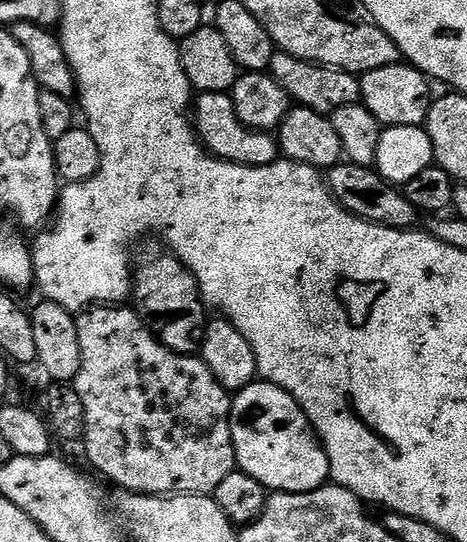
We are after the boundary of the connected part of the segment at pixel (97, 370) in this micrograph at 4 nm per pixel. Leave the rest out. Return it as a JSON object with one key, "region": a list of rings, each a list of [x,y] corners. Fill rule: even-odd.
{"region":[[[93,305],[76,315],[78,329],[78,349],[82,349],[82,365],[78,369],[78,377],[74,380],[74,388],[82,399],[85,410],[85,433],[82,440],[84,451],[92,462],[93,472],[101,471],[106,478],[125,492],[134,495],[207,495],[211,496],[222,485],[230,473],[237,470],[236,450],[232,440],[232,399],[229,392],[210,373],[203,359],[190,355],[179,355],[170,348],[163,347],[156,340],[152,330],[145,325],[143,319],[128,305]]]}

